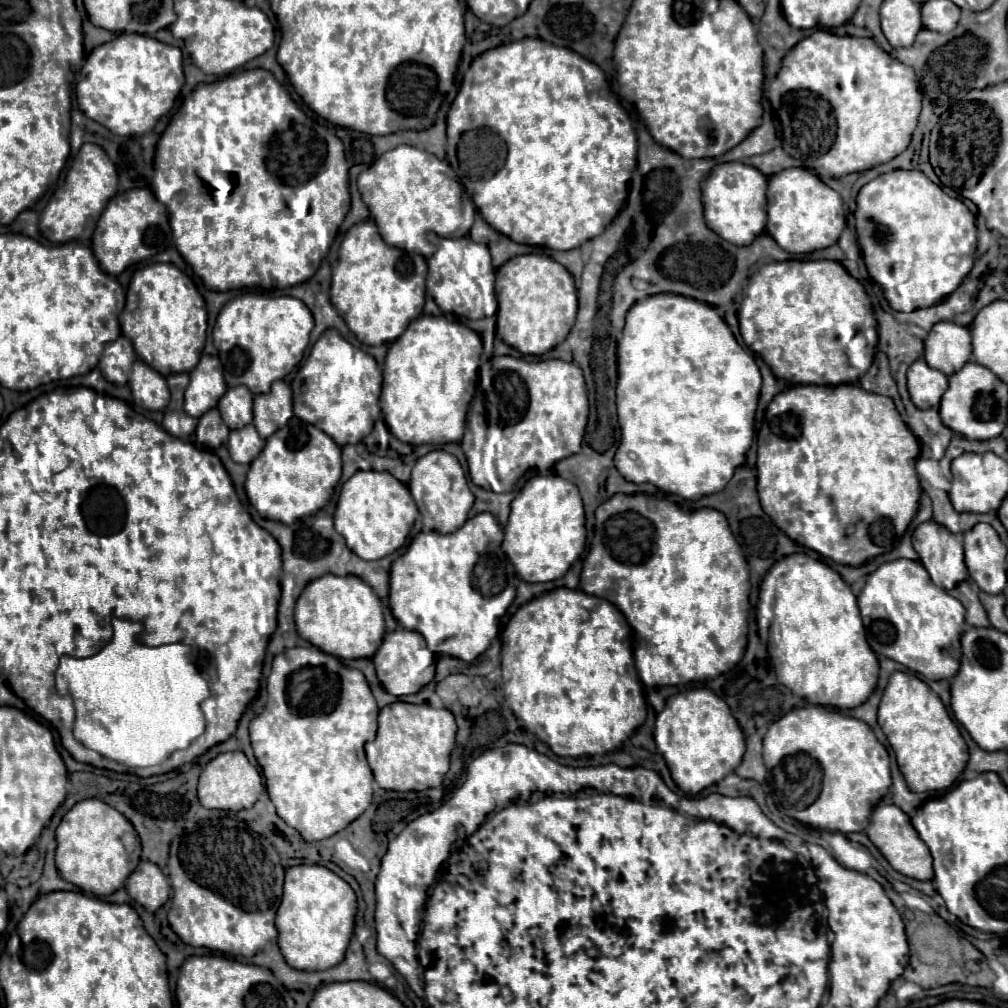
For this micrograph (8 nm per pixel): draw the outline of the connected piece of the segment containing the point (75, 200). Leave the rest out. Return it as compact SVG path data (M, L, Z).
M84 144L72 162L72 168L66 174L64 186L54 192L54 198L50 198L48 206L40 216L42 236L56 244L70 240L90 244L96 220L100 218L100 212L106 208L108 200L116 194L116 188L118 188L118 174L112 160L100 146Z

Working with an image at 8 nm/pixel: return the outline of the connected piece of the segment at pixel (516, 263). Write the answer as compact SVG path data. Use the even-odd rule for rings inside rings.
M524 254L496 270L496 334L506 344L528 356L542 356L558 346L576 320L578 298L570 272L542 254Z

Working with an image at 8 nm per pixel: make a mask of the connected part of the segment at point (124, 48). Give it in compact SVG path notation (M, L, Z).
M118 34L114 40L94 48L90 52L80 70L80 80L76 84L76 100L80 110L106 126L110 132L118 136L138 136L150 132L156 122L170 112L175 100L180 94L184 84L184 72L182 72L182 54L180 48L162 44L150 36L142 34Z

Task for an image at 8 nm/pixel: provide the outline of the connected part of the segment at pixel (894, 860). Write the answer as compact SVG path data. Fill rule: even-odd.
M878 804L872 812L866 834L874 842L874 846L884 854L884 858L892 864L894 870L898 870L904 876L916 878L916 880L932 880L934 870L932 870L932 856L928 852L928 846L920 840L914 826L910 824L910 818L898 806Z

